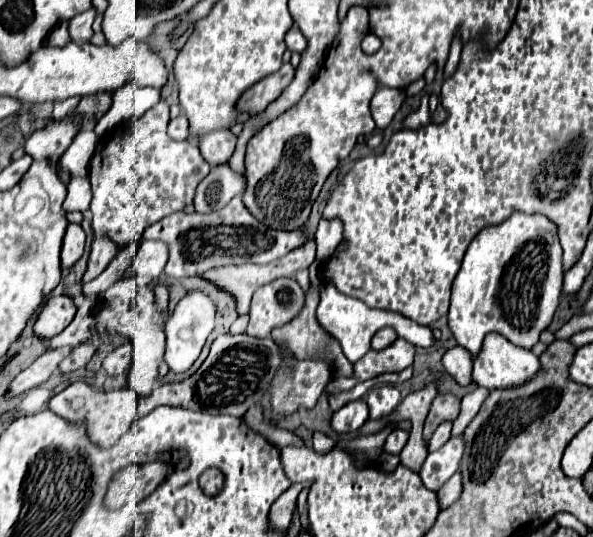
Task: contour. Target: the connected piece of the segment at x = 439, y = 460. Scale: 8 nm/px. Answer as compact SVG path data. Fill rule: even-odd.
M453 436L445 446L431 452L423 466L421 466L421 478L427 484L429 490L439 490L459 468L461 458L465 454L465 436Z

